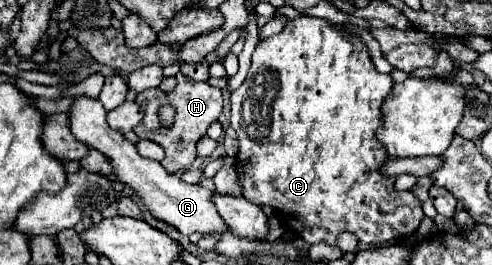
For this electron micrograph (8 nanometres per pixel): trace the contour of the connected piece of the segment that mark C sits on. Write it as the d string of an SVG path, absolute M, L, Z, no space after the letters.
M300 16L292 22L288 22L288 26L280 34L262 40L252 54L252 66L248 70L246 82L238 90L234 90L232 98L230 98L232 100L230 126L236 130L238 142L240 142L240 150L236 156L236 160L238 160L236 172L238 172L238 186L242 190L242 196L248 198L250 202L258 204L258 206L270 206L276 212L284 214L286 220L290 222L288 228L292 228L306 244L326 242L328 246L336 246L338 236L342 232L356 234L360 244L378 244L378 242L386 242L386 240L416 232L422 218L424 218L422 216L422 202L412 192L398 192L394 188L394 178L380 174L382 164L386 164L390 160L390 156L384 150L384 146L378 142L376 130L382 126L382 102L390 94L392 86L394 86L394 82L390 76L376 72L376 68L368 56L366 44L342 28L340 30L332 28L332 24L328 20Z

